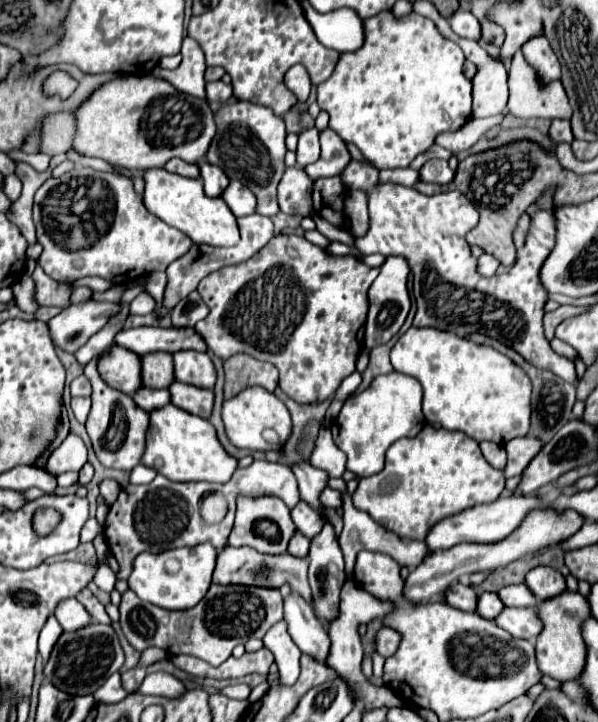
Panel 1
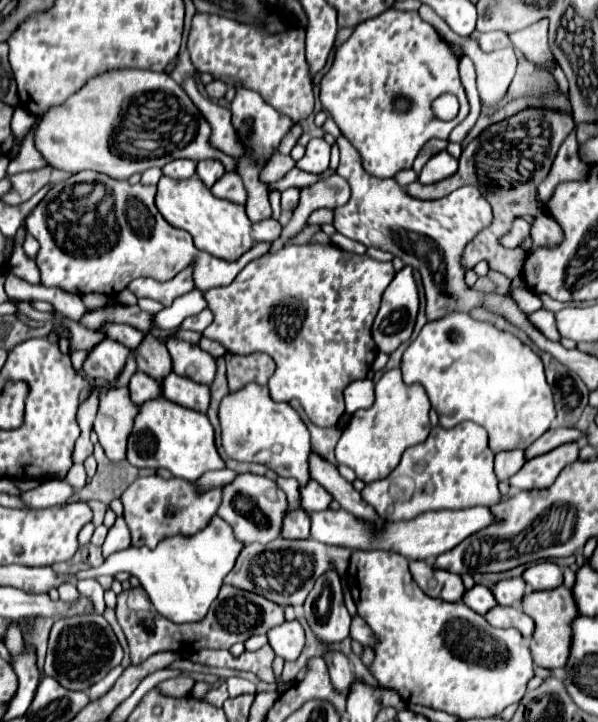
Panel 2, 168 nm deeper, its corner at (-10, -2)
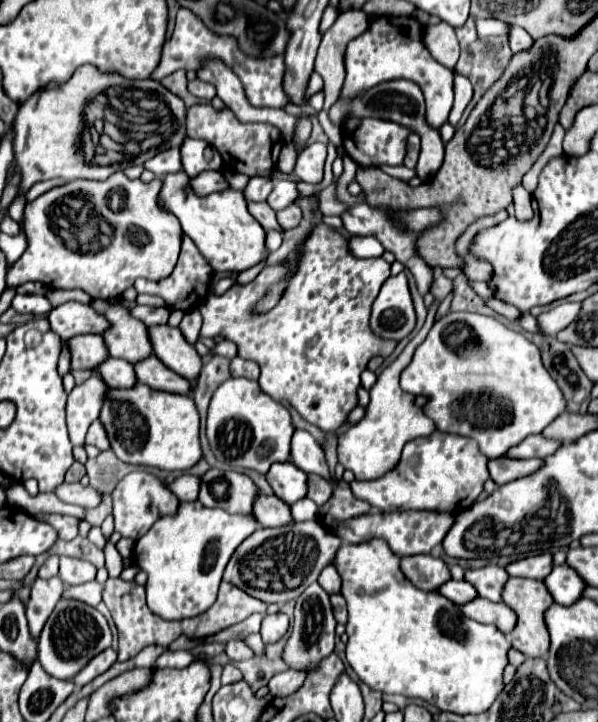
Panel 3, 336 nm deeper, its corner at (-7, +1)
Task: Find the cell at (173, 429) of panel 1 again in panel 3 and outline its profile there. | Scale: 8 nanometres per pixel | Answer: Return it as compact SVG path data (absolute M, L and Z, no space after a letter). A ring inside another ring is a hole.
M137 384L131 390L111 390L99 418L107 428L111 450L121 462L155 466L167 472L185 472L203 456L199 442L201 420L189 396L165 394L145 384Z

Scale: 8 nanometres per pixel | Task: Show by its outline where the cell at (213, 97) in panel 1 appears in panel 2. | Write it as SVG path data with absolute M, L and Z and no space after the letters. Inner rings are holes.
M212 81L206 85L206 93L210 99L222 99L224 93L226 93L226 83L224 81Z

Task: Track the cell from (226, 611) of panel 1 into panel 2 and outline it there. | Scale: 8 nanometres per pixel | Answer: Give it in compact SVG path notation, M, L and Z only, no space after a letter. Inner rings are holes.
M222 585L220 595L210 605L208 615L198 623L182 623L176 625L168 619L164 619L150 601L146 601L146 593L136 591L136 605L130 601L130 591L122 591L116 601L116 619L126 635L128 647L130 647L130 661L132 665L142 663L154 653L160 651L180 651L186 647L188 651L200 651L200 649L230 649L234 643L244 643L250 635L266 633L270 627L284 623L284 611L280 605L250 593L242 591L230 585Z

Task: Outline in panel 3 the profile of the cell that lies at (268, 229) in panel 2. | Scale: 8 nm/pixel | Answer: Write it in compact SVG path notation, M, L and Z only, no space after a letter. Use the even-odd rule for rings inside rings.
M291 204L291 206L287 206L285 210L277 212L277 222L279 222L279 226L281 226L283 230L295 228L295 226L299 224L299 220L301 220L301 210L299 210L295 204Z

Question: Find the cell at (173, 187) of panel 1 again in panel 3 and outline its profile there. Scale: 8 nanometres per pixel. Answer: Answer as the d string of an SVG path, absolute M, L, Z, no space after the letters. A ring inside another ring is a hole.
M175 172L163 178L159 206L177 216L183 232L195 242L215 272L241 272L265 258L265 230L247 212L245 196L237 190L223 190L199 198L189 186L189 176L185 172Z

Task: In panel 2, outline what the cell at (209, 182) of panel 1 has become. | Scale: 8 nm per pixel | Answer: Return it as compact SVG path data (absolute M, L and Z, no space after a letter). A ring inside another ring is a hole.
M216 159L198 161L196 163L196 175L202 179L202 183L206 187L210 187L210 185L214 185L214 181L218 181L218 177L224 175L224 165Z

